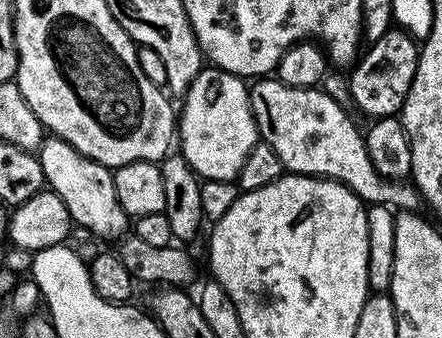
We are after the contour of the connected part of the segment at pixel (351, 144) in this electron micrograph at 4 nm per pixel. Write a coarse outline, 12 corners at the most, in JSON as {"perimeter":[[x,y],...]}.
{"perimeter":[[249,86],[260,141],[290,174],[343,183],[366,204],[422,209],[379,176],[362,127],[324,89]]}

